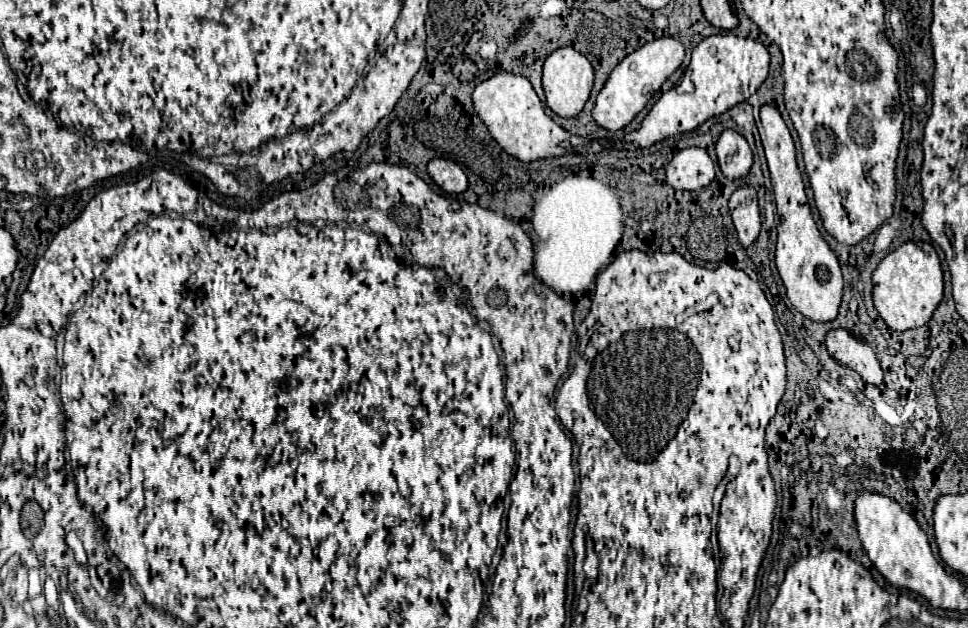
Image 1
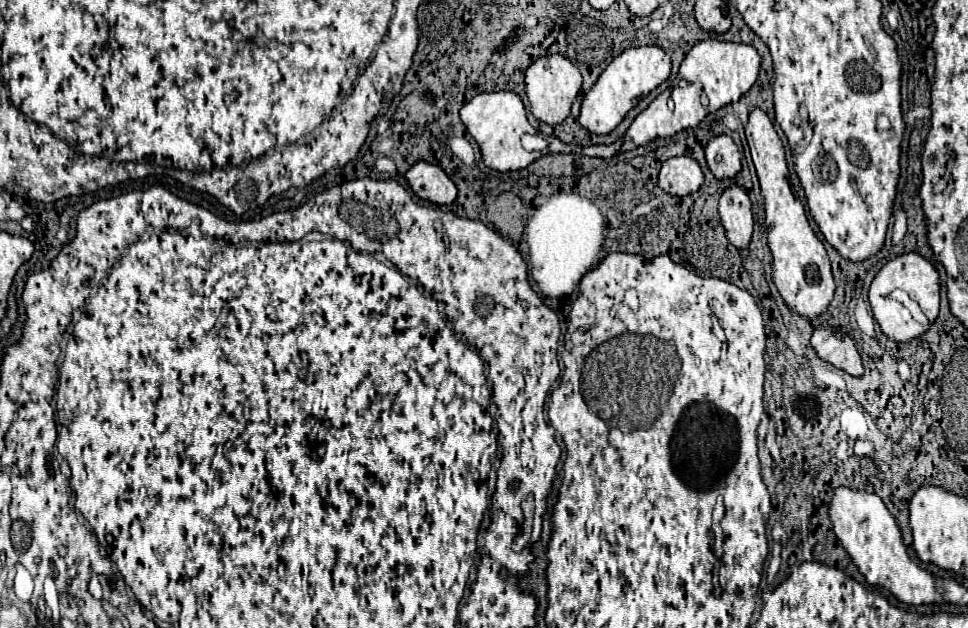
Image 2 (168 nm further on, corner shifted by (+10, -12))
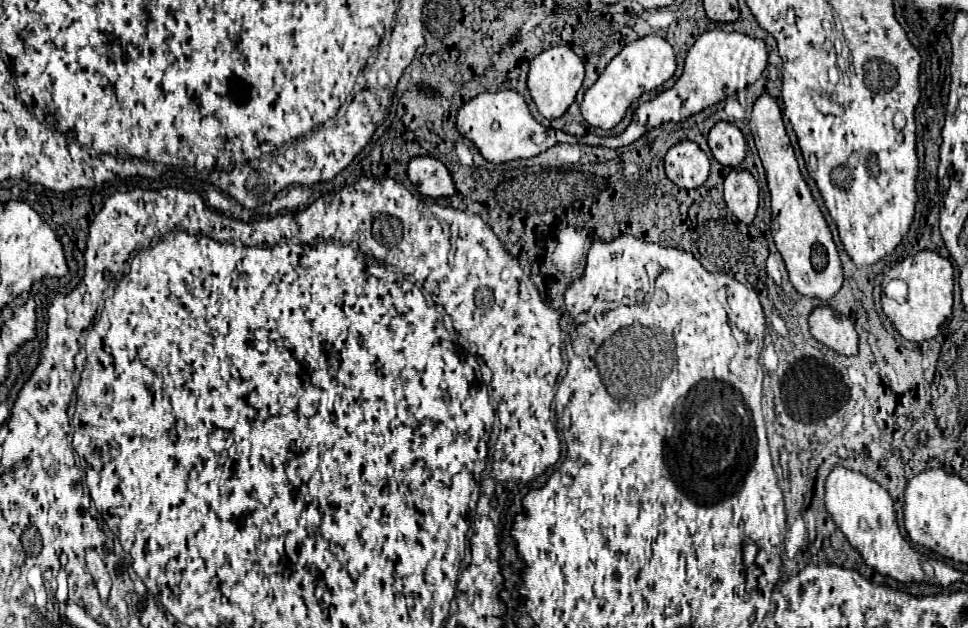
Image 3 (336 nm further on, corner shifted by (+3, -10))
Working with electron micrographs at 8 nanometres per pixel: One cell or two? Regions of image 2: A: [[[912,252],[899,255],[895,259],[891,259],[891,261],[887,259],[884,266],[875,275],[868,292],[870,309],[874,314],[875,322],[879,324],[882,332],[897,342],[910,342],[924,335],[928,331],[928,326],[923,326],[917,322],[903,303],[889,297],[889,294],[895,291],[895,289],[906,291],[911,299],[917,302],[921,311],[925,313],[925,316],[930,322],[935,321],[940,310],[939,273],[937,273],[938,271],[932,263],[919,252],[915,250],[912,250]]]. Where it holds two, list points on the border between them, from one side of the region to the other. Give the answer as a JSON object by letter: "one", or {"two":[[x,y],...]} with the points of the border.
{"A":"one"}

